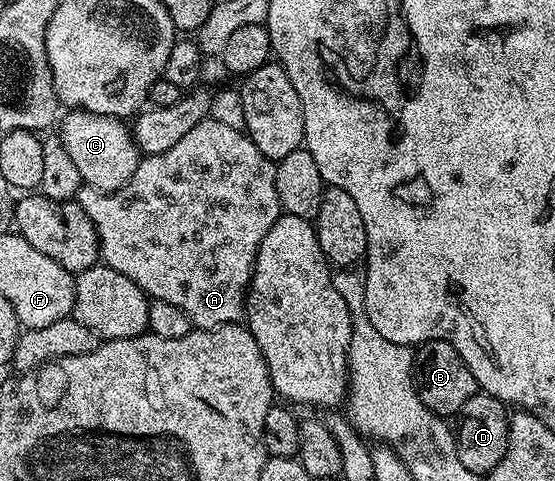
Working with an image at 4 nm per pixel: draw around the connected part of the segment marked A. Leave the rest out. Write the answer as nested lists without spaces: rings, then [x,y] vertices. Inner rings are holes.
[[[207,119],[196,123],[176,147],[143,156],[132,179],[115,193],[102,193],[82,184],[76,200],[96,227],[104,264],[128,275],[147,297],[179,308],[193,328],[215,329],[243,320],[258,248],[272,223],[283,216],[274,167],[275,162],[267,159],[243,130]]]

